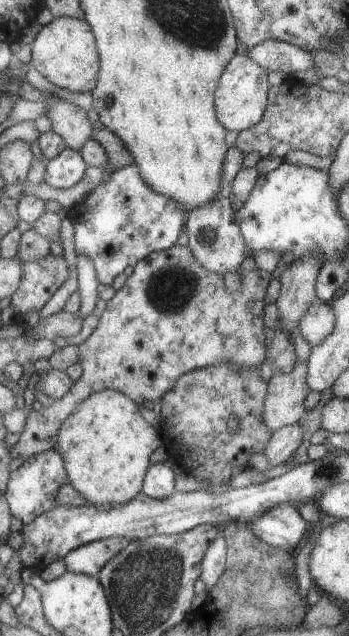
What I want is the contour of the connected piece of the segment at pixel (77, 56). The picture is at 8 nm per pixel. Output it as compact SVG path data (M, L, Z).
M63 17L42 26L32 42L31 64L49 82L71 92L92 92L98 81L101 59L95 35L85 19Z

